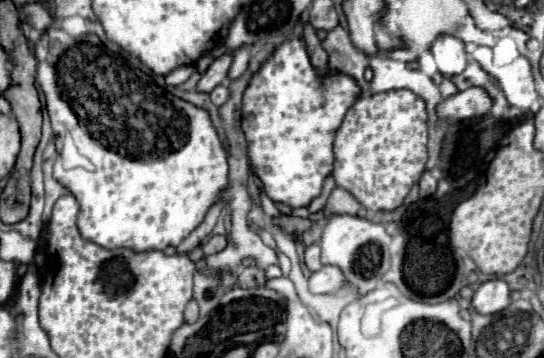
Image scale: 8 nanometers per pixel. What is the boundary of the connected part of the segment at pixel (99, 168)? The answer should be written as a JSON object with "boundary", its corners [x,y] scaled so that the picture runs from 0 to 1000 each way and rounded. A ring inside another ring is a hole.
{"boundary":[[[88,78],[74,95],[74,106],[63,123],[63,156],[70,168],[70,207],[66,207],[66,229],[74,235],[81,268],[85,268],[85,302],[92,296],[92,335],[96,335],[96,358],[99,358],[99,391],[103,391],[103,419],[107,419],[107,447],[99,458],[99,497],[118,514],[132,547],[140,547],[143,570],[147,570],[147,609],[143,609],[143,642],[158,670],[169,670],[173,682],[184,682],[191,693],[250,693],[254,704],[265,704],[265,693],[287,693],[287,698],[301,698],[305,687],[327,687],[371,615],[379,587],[404,553],[408,531],[419,525],[419,453],[415,453],[415,419],[386,341],[382,313],[375,313],[371,302],[360,302],[331,274],[324,274],[320,263],[313,263],[309,251],[294,246],[272,207],[265,207],[254,190],[235,184],[235,173],[224,156],[206,151],[202,140],[195,140],[195,128],[173,101],[151,101],[151,106],[136,106],[118,84],[107,78]],[[118,380],[129,380],[136,391],[136,430],[143,430],[147,441],[140,441],[132,464],[125,464],[118,453]]]}

